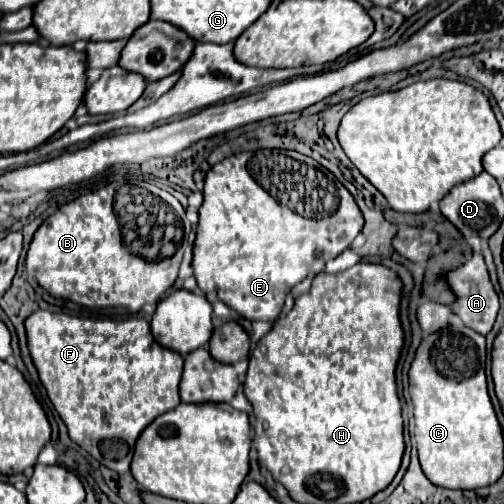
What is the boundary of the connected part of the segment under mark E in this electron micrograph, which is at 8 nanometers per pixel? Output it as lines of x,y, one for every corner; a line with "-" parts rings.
257,150
257,152
241,152
235,154
231,158
225,158
223,162
215,164
207,176
205,176
205,190
203,190
203,204
199,208
199,226
197,226
197,238
195,238
195,246
193,246
193,276
199,284
199,288
203,292
217,292
217,298
227,304
229,308
233,308
239,316
247,318
247,320
267,320
273,322
281,310
283,310
283,302
285,296
291,292
291,288
301,282
303,278
307,278
313,272
321,272
327,264
327,260
339,256
351,242
353,238
361,232
363,228
363,214
357,208
353,196
349,194
349,190
345,186
339,184
339,180
335,176
331,176
331,172
327,168
323,168
317,160
307,158
303,154
297,154
293,150

